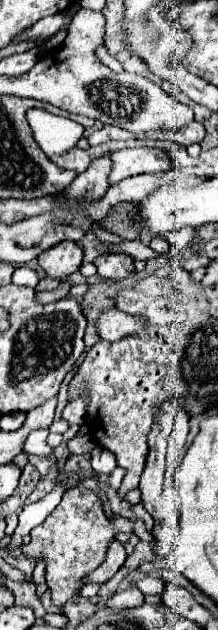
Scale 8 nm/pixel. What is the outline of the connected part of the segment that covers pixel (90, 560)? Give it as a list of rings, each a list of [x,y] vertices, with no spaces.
[[[70,488],[64,492],[62,502],[54,512],[30,532],[32,540],[22,550],[36,560],[46,560],[46,584],[52,590],[52,602],[62,610],[64,604],[82,590],[86,576],[104,562],[106,546],[116,532],[132,532],[132,528],[132,520],[108,520],[102,512],[102,502],[94,492],[86,488]]]

